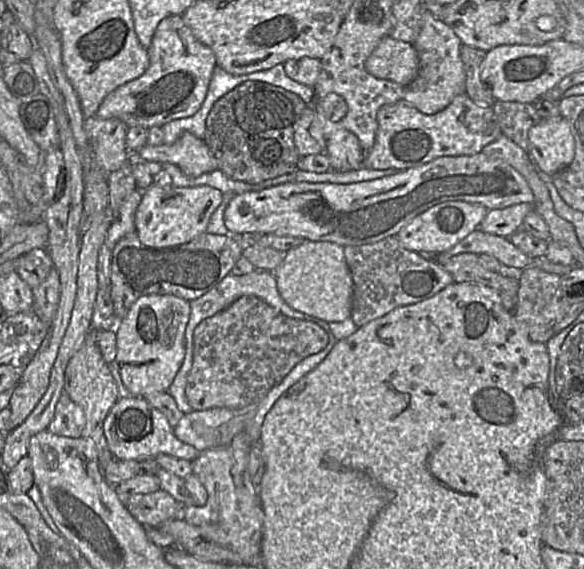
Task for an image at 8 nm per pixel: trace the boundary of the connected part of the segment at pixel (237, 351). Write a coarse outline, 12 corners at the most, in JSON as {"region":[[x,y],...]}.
{"region":[[244,296],[194,331],[193,410],[263,400],[328,333]]}

